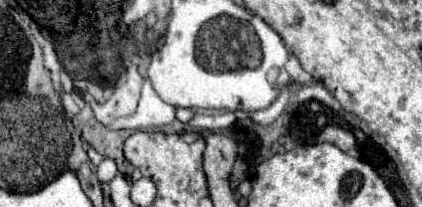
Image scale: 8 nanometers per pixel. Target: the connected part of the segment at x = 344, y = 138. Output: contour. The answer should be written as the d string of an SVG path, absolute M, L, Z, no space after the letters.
M336 125L326 126L317 136L317 143L334 143L338 145L342 151L350 151L356 147L357 142L353 133L342 129L342 127L336 127Z

